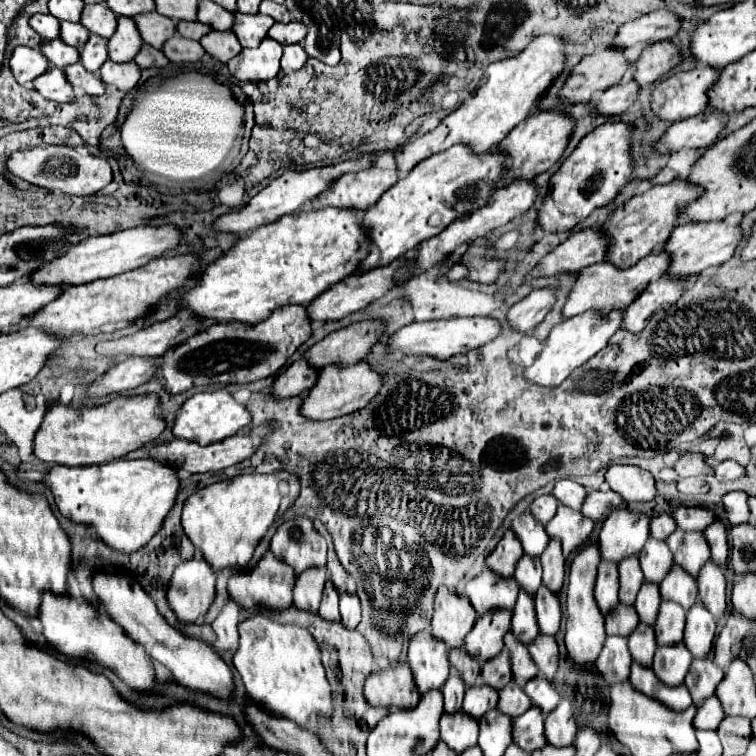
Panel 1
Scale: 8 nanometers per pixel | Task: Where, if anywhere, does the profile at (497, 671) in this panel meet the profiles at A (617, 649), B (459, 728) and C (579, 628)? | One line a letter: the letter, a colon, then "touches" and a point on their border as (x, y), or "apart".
A: apart
B: apart
C: apart

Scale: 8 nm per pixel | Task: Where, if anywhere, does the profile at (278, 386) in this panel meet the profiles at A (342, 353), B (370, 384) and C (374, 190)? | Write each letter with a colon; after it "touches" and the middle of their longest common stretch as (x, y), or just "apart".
A: touches (309, 365)
B: touches (312, 382)
C: apart

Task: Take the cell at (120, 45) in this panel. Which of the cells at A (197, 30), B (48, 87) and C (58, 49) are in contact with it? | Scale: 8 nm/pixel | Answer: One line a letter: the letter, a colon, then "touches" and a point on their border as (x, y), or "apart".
A: apart
B: apart
C: apart

